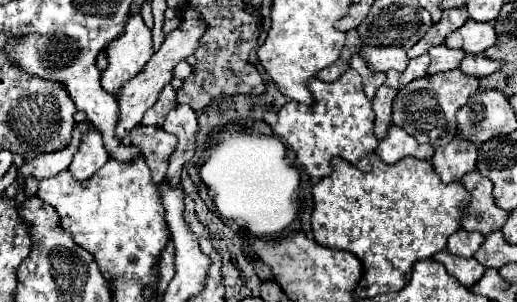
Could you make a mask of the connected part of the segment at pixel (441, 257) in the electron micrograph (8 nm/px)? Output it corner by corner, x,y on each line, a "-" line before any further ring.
441,250
441,252
437,252
435,256
433,256
437,262
441,262
445,268
447,268
447,272
451,274
451,276
455,276
463,286
473,286
483,274
485,274
485,266
483,264
479,264
475,258
459,258
459,256
453,256
453,254
449,254
447,250

